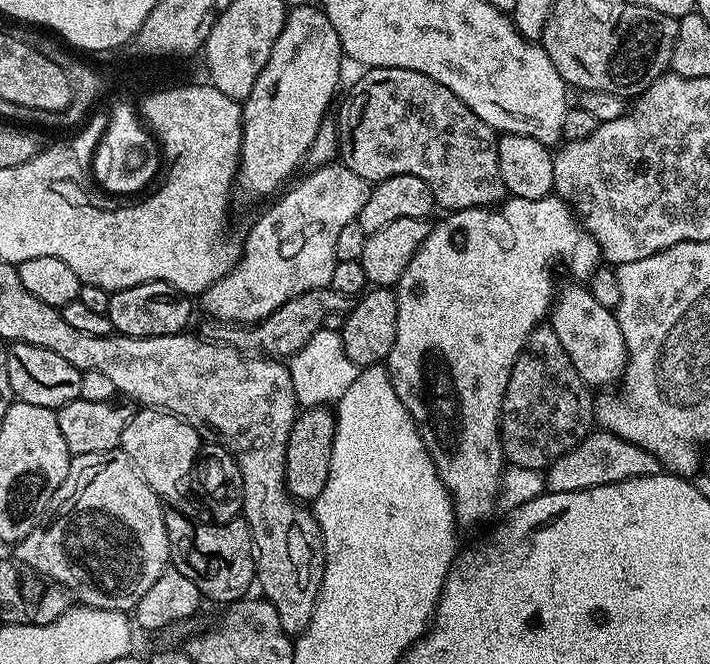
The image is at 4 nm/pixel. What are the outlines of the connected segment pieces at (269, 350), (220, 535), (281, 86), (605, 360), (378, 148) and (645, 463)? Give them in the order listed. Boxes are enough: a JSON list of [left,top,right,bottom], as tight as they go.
[[198,286,349,358],[164,510,256,606],[234,4,344,200],[550,282,628,390],[338,68,505,212],[546,430,662,492]]

